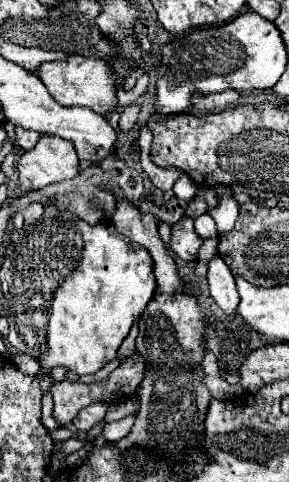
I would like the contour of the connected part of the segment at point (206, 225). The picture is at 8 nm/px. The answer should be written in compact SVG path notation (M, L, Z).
M203 214L194 219L194 228L198 235L202 235L204 239L217 236L216 223L208 214Z

